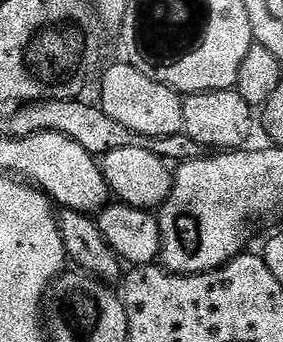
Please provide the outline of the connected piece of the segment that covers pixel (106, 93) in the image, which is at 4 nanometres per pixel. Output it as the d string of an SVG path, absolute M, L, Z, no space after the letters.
M121 62L103 69L104 77L100 80L100 100L98 106L114 122L122 122L126 130L134 130L143 136L179 136L184 131L184 100L181 93L164 84L146 78L142 70L133 64Z

